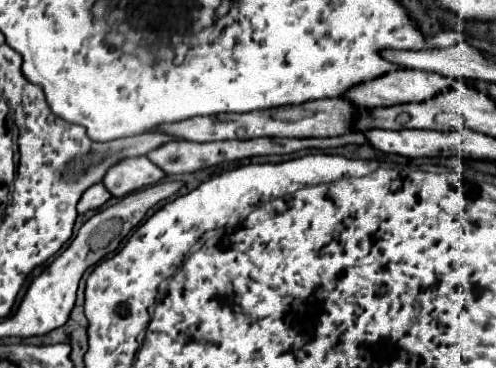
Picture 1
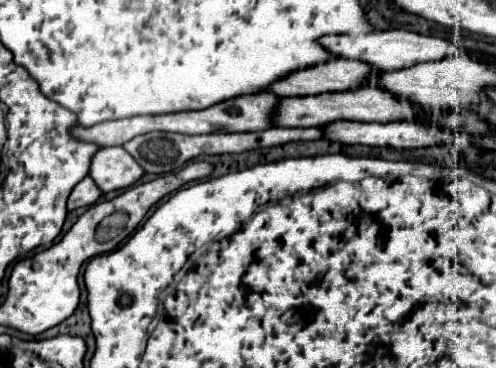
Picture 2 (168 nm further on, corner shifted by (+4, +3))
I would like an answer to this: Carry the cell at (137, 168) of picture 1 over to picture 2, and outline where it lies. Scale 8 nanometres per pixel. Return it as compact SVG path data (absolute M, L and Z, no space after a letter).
M105 146L91 160L89 176L101 192L113 192L133 186L143 176L143 168L123 146Z

